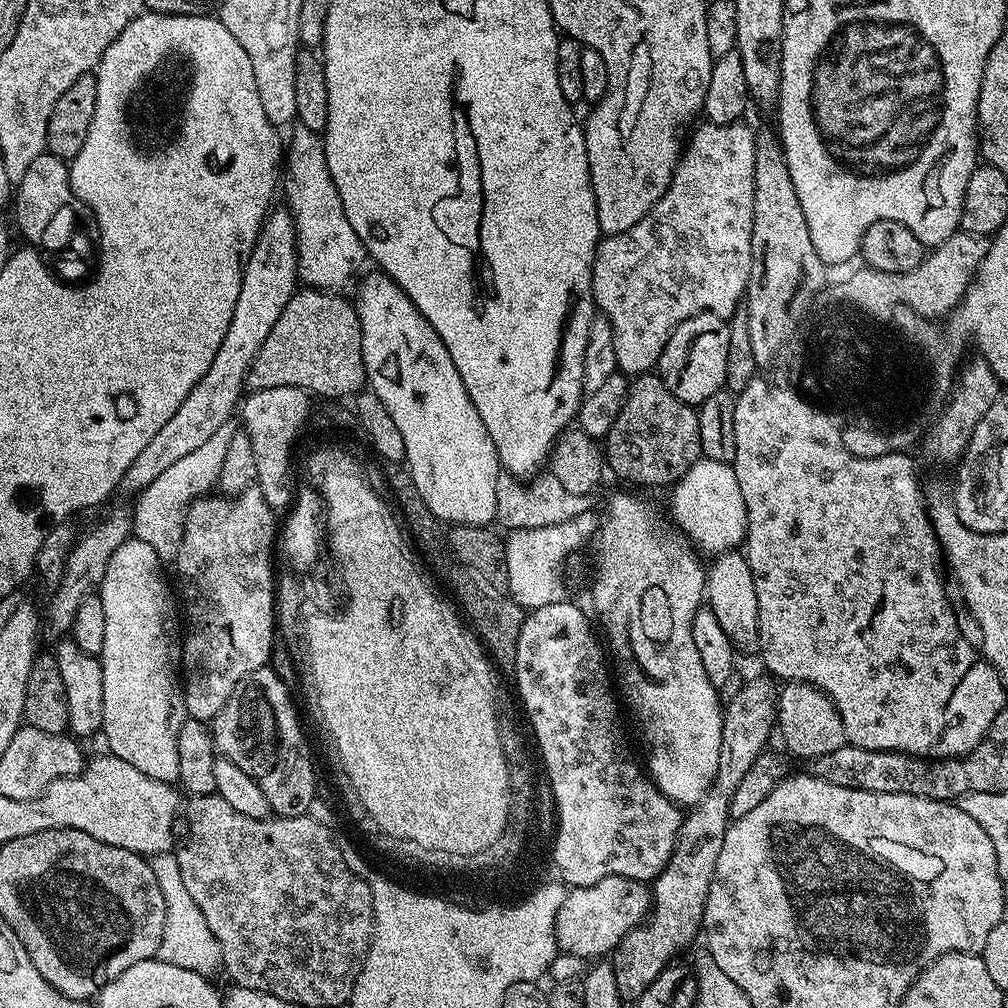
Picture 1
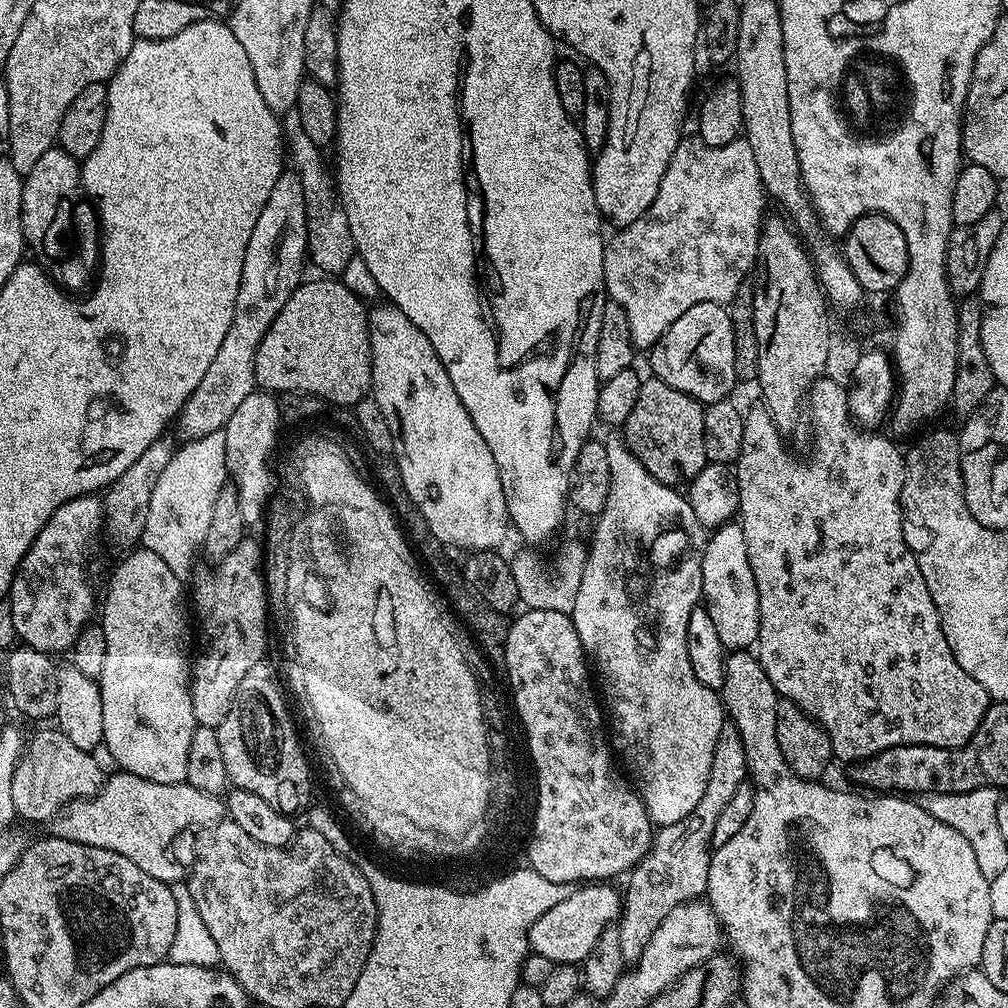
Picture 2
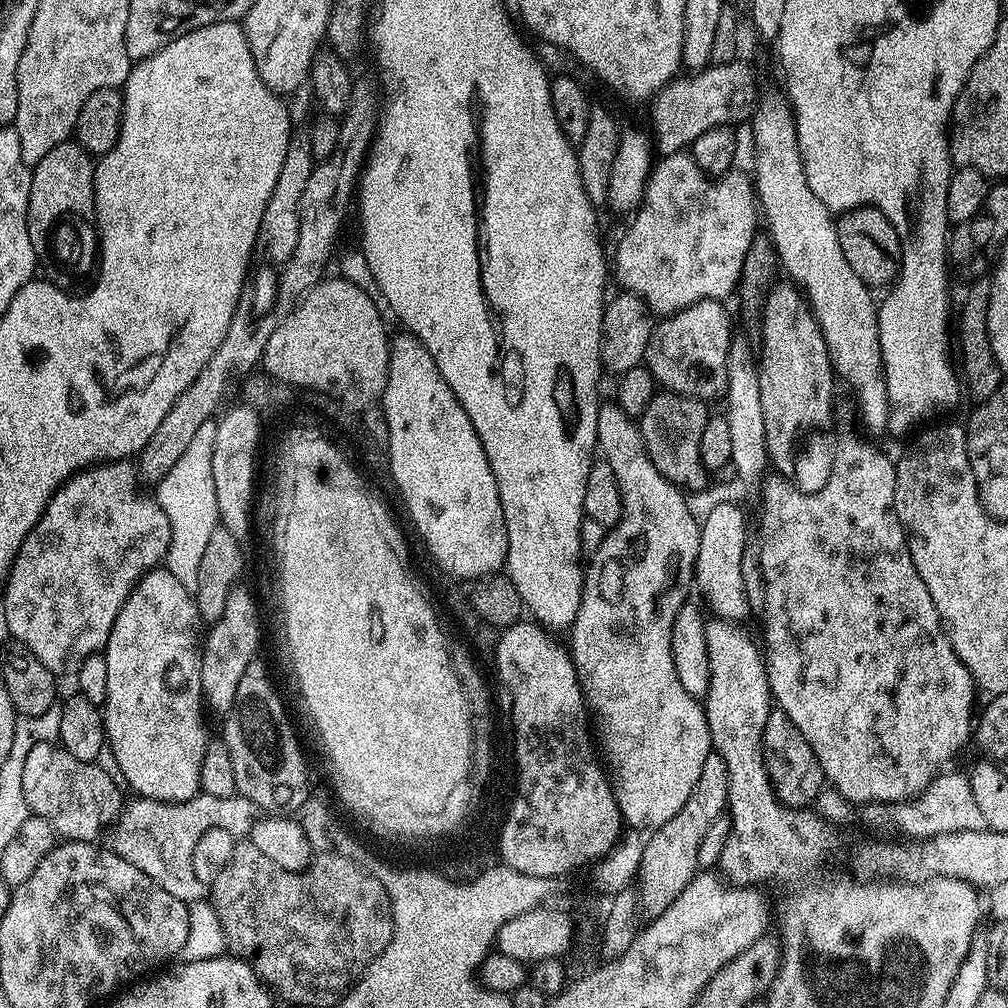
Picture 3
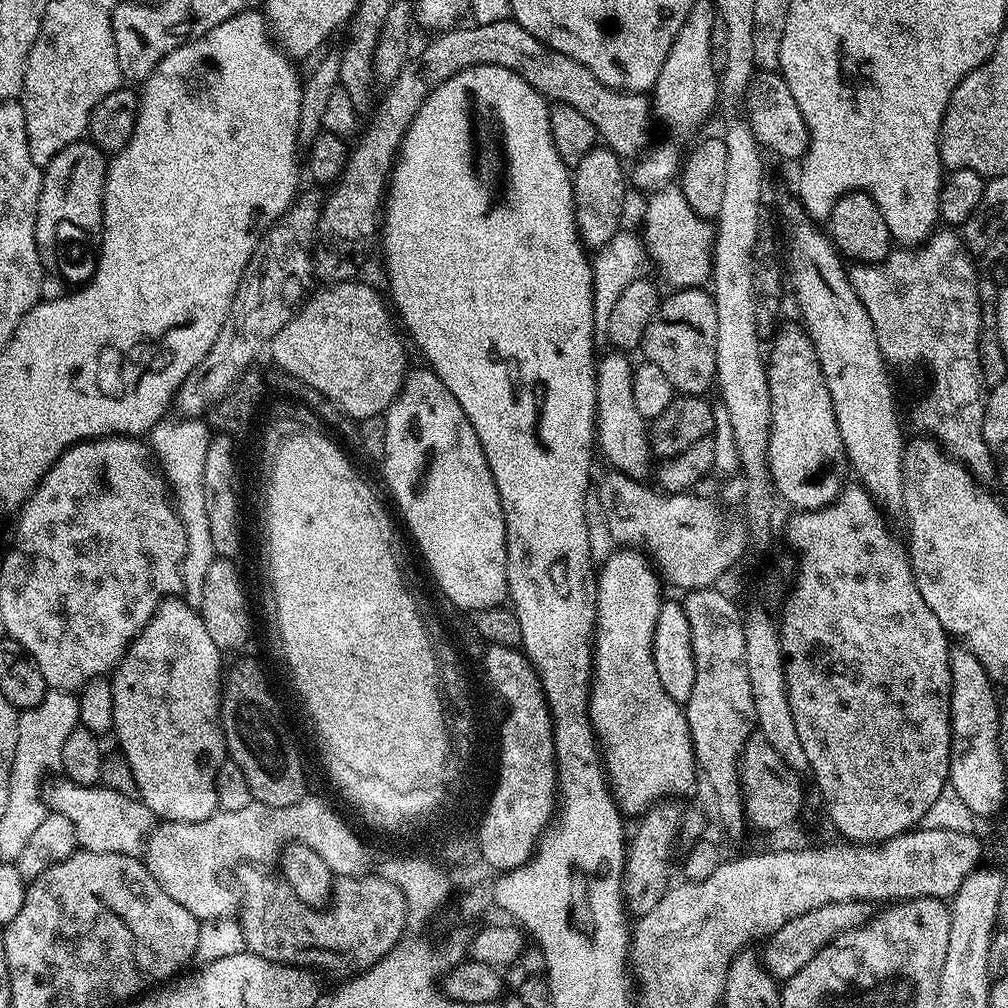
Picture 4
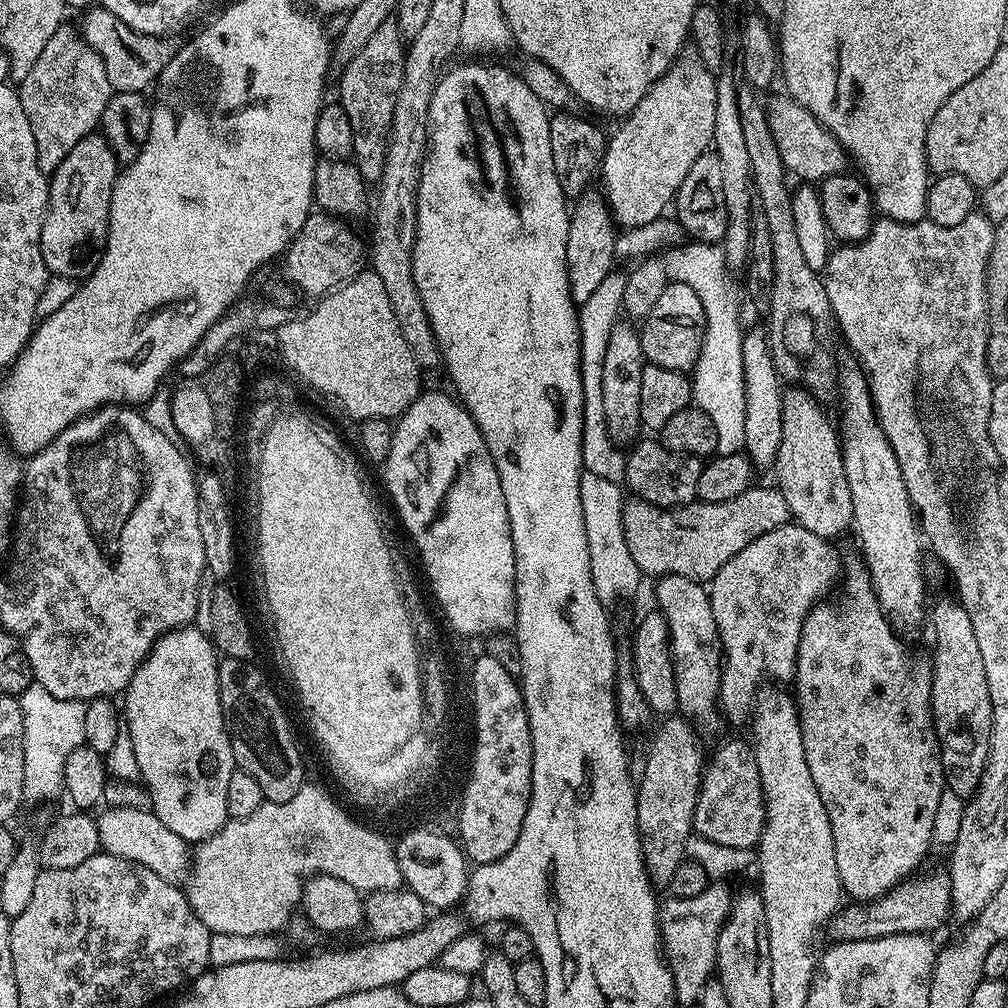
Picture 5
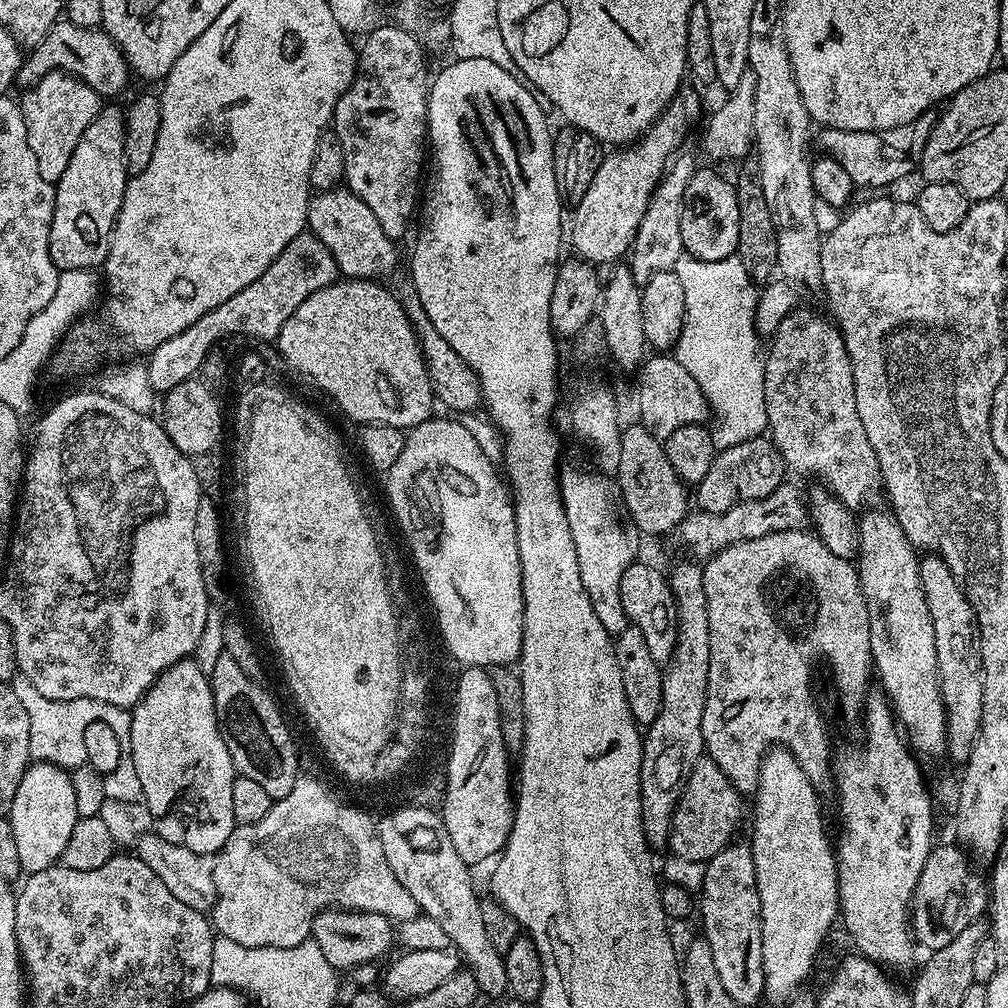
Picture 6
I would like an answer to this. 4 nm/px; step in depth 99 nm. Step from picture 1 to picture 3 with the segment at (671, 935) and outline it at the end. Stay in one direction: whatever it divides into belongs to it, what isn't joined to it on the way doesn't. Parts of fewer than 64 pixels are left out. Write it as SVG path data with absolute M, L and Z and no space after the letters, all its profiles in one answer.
M713 752L707 756L698 786L691 792L685 806L674 818L655 829L645 841L636 879L637 904L643 917L662 914L698 874L699 843L714 819L727 809L728 796L729 778L725 772L724 759Z

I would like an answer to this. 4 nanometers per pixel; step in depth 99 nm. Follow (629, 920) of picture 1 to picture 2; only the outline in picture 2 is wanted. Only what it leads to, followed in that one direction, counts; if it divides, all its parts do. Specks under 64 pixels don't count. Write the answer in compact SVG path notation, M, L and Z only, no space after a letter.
M588 882L573 890L558 906L550 906L542 918L528 931L528 946L542 958L550 958L553 965L583 965L586 954L594 950L602 930L613 927L621 914L622 896L608 882Z

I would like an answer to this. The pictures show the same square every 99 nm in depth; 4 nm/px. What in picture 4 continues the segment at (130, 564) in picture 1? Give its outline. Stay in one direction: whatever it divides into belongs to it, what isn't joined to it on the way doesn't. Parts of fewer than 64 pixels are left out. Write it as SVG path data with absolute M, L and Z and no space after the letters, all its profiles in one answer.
M165 598L156 608L150 622L146 622L144 629L133 638L124 652L124 657L111 673L110 679L114 690L114 722L112 723L114 737L116 736L121 750L124 751L124 760L128 763L129 770L132 771L132 780L136 783L137 790L135 789L135 791L138 793L139 799L143 800L147 808L152 811L153 817L159 818L161 821L202 822L217 811L216 775L226 759L224 730L220 715L220 702L222 699L220 659L222 659L220 648L214 646L214 641L210 639L210 634L206 631L206 622L202 622L199 611L190 607L183 598Z

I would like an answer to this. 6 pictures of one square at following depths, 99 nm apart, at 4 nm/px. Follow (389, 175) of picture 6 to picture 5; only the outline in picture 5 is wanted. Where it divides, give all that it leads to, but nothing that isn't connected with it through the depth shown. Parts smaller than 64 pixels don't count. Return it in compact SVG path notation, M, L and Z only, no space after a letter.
M395 23L378 26L374 35L351 62L339 73L340 97L338 103L350 120L353 134L351 159L365 181L379 181L384 173L384 159L388 149L388 136L392 133L394 102L404 81L406 44Z

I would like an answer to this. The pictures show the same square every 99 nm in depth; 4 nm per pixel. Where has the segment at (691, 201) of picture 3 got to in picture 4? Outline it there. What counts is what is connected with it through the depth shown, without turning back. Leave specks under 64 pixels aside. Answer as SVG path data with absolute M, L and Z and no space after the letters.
M665 186L656 189L647 197L648 205L642 221L642 241L648 252L649 261L660 271L660 276L673 289L698 288L707 285L712 279L712 246L716 242L716 229L711 219L698 215L686 202L684 191L678 186Z

